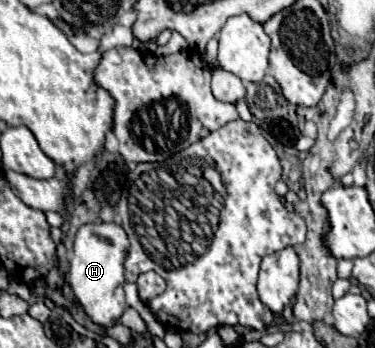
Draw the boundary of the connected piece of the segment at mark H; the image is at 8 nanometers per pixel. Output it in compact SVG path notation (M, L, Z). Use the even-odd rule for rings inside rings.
M95 222L95 224L85 224L79 228L77 238L75 238L75 256L69 266L67 282L83 306L85 314L99 326L113 326L119 322L121 314L127 308L125 302L125 292L123 292L123 258L127 254L127 234L121 226L117 224L105 224L105 222Z

